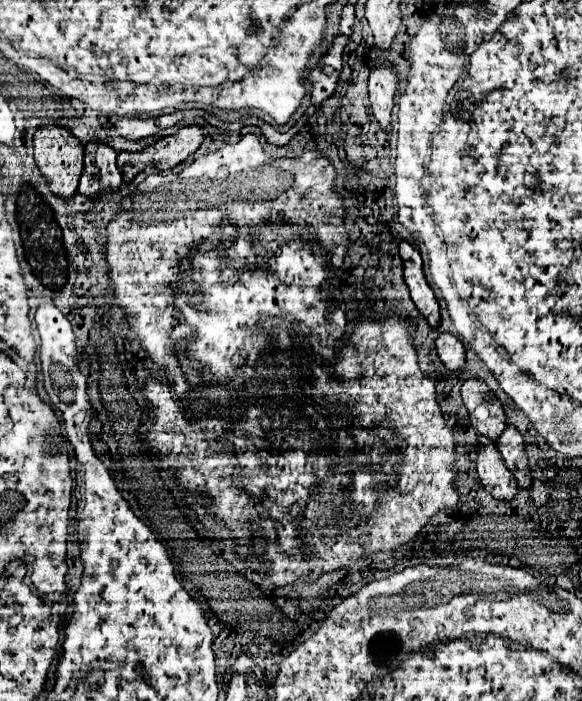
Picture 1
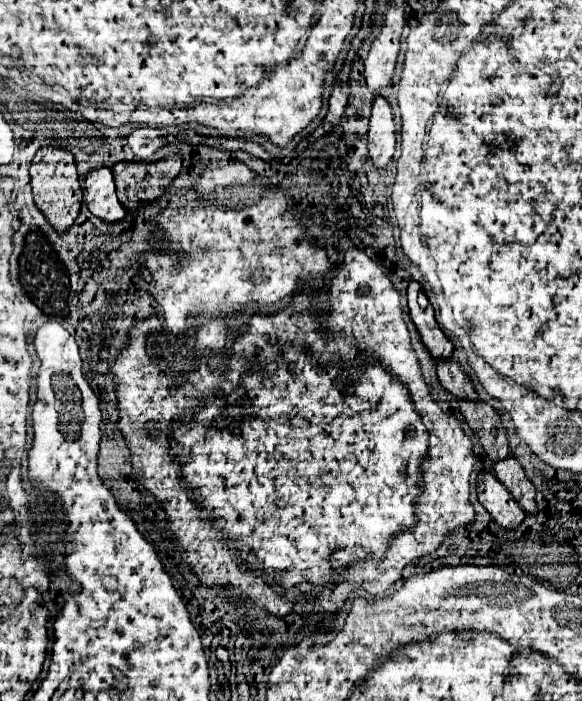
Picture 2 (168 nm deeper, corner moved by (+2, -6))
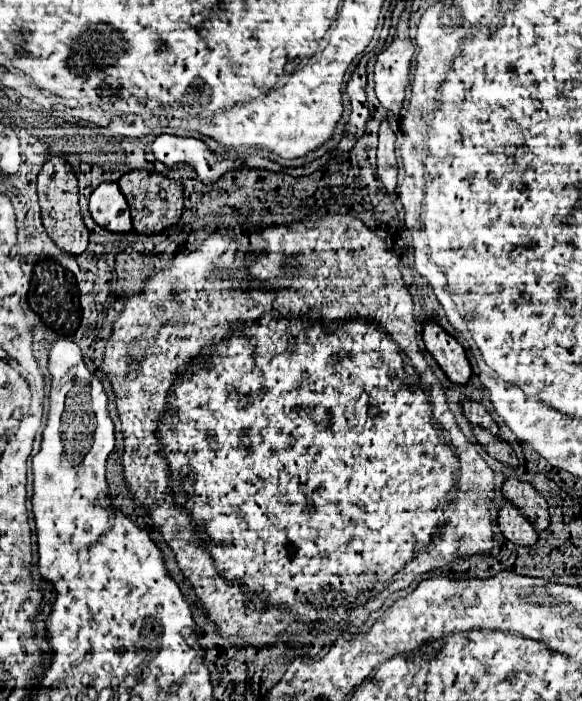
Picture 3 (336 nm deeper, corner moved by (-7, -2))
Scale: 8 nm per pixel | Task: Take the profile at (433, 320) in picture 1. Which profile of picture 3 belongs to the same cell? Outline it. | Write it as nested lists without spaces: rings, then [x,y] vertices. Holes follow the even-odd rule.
[[[428,320],[424,326],[424,342],[428,352],[440,364],[440,368],[444,370],[444,374],[452,384],[464,386],[470,382],[470,376],[472,376],[470,362],[466,358],[464,348],[454,336],[446,334],[436,322]]]

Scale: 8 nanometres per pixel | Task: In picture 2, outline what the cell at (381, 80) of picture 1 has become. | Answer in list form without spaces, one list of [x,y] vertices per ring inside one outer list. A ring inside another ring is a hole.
[[[383,96],[373,100],[369,122],[369,154],[377,168],[385,168],[395,150],[395,122],[391,106]]]

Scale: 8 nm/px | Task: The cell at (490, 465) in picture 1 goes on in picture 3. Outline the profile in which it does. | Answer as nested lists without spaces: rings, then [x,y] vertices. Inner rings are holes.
[[[508,502],[500,510],[498,526],[500,526],[504,538],[518,546],[534,546],[538,540],[538,532],[532,530],[532,524],[524,522],[524,518],[520,518],[520,512],[512,510],[512,506],[508,506]]]

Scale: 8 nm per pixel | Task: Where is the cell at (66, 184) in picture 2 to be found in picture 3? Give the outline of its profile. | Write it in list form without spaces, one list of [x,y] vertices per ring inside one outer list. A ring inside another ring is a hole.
[[[52,158],[46,162],[38,174],[38,202],[40,202],[40,214],[46,234],[52,238],[52,242],[66,254],[78,256],[88,246],[88,230],[82,222],[80,208],[78,208],[78,190],[76,190],[76,174],[66,164],[64,158]]]

